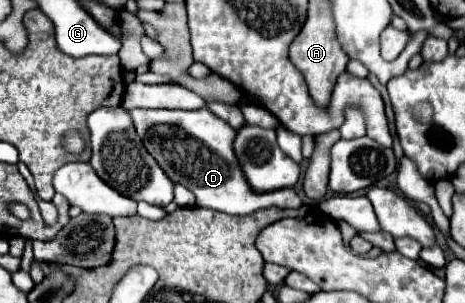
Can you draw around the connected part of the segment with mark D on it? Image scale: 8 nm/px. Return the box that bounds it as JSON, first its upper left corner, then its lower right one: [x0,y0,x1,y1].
[128,108,302,216]

